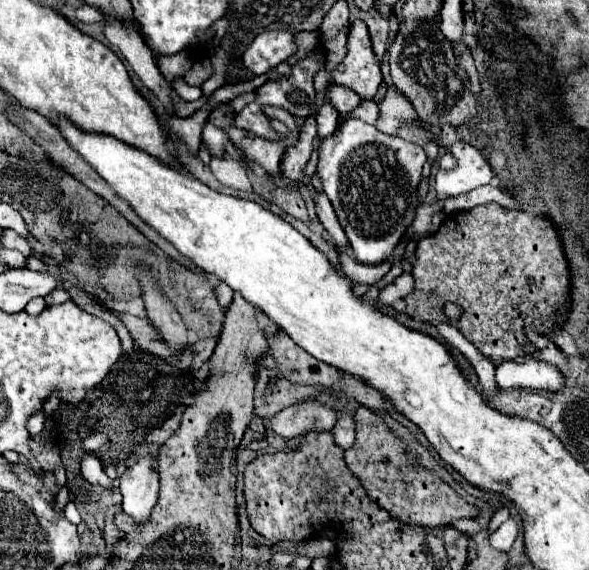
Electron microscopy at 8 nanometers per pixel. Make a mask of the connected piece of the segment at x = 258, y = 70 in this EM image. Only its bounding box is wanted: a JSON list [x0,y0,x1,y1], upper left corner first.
[242,32,298,74]

